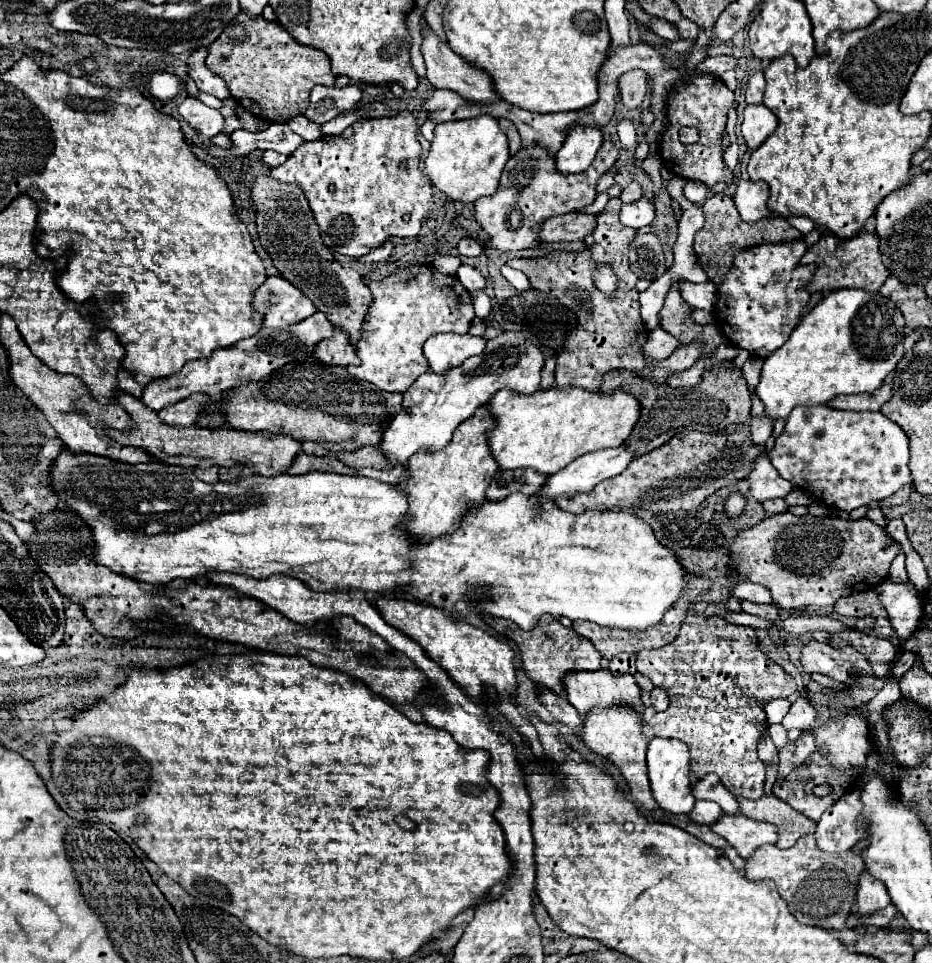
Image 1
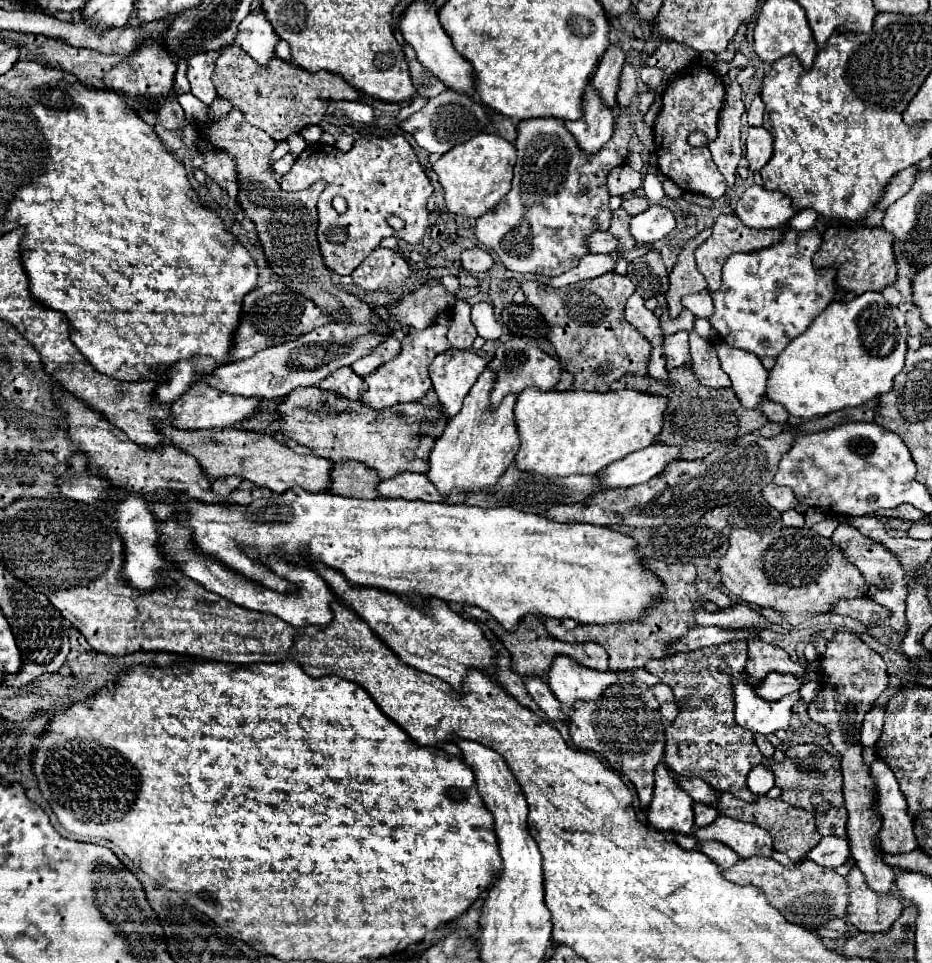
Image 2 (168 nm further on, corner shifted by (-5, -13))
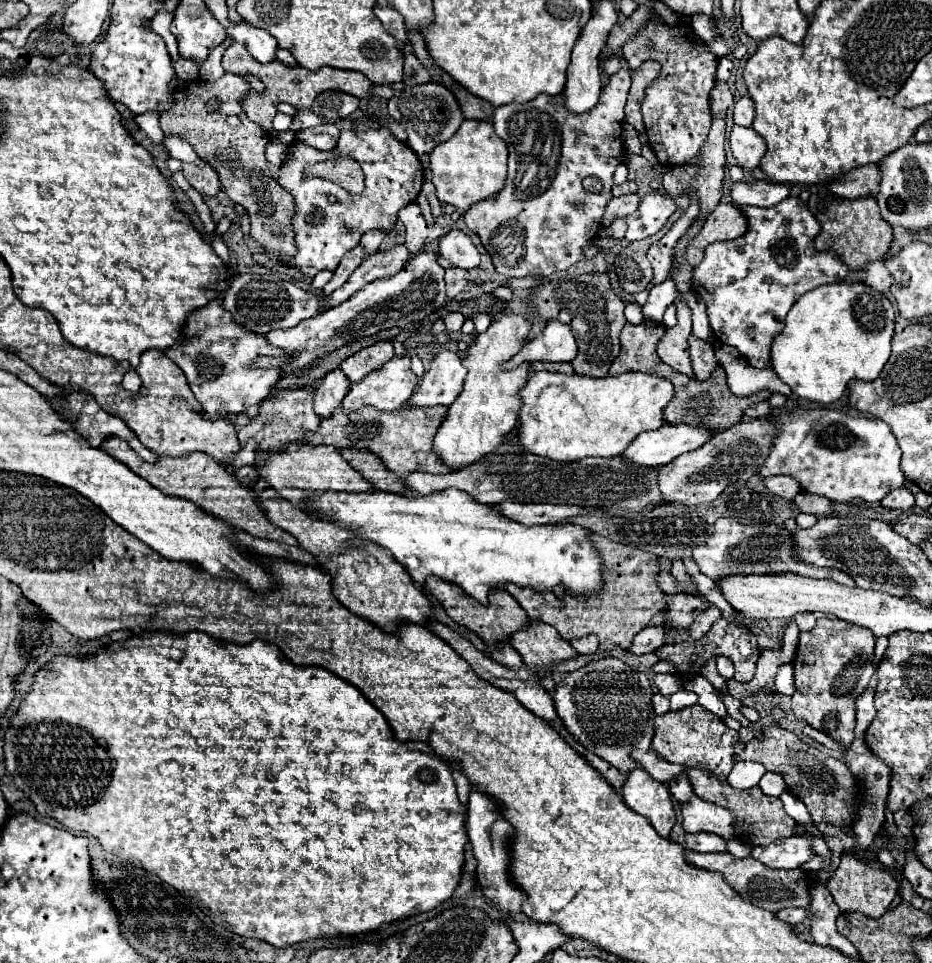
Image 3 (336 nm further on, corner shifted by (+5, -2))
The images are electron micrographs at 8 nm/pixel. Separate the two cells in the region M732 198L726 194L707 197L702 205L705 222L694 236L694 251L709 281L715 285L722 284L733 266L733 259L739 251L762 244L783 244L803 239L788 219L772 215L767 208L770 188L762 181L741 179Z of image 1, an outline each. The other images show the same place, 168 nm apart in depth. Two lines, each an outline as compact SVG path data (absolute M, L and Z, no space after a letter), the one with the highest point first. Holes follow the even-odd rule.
M741 179L736 189L733 201L742 220L748 223L759 222L771 214L767 208L770 198L767 183Z
M715 193L715 196L707 197L702 205L702 210L705 214L705 222L701 230L694 236L694 251L709 281L715 285L724 282L733 266L733 259L739 251L762 246L762 244L783 244L804 238L803 234L782 216L770 214L759 222L745 222L737 211L733 197L730 198L723 193Z

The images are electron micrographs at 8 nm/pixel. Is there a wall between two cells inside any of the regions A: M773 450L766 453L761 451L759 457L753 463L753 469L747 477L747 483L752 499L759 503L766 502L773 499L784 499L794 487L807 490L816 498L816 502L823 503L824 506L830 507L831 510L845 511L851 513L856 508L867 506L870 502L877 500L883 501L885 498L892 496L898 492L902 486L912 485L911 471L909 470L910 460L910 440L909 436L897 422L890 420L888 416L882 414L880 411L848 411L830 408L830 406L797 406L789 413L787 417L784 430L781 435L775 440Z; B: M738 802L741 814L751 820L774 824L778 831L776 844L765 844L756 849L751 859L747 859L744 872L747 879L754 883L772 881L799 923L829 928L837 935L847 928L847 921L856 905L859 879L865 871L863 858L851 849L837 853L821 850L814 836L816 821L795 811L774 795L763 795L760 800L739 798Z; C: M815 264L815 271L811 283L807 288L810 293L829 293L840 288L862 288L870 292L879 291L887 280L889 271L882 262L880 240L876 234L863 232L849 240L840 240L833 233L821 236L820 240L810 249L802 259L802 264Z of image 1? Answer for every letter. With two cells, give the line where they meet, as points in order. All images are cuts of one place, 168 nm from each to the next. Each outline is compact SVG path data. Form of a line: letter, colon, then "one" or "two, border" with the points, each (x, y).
A: two, border (768, 453), (767, 456), (770, 459), (770, 463), (782, 477), (790, 481), (794, 486)
B: two, border (813, 834), (804, 833), (788, 847), (774, 844)
C: one

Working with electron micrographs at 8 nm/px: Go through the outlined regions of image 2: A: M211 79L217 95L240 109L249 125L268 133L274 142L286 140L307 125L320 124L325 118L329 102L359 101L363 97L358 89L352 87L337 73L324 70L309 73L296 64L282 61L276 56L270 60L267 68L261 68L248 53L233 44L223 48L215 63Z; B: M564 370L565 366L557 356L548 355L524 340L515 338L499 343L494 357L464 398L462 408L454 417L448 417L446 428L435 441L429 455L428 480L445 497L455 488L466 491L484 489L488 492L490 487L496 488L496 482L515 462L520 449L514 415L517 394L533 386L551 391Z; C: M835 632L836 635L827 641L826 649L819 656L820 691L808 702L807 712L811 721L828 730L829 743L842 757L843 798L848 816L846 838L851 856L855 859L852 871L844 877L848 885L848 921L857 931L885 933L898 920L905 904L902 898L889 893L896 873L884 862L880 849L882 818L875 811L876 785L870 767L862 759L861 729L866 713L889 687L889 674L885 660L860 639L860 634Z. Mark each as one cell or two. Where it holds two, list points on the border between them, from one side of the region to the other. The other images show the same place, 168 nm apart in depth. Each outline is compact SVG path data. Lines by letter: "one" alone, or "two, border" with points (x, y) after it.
A: one
B: two, border (488, 365), (496, 376), (489, 393), (490, 402), (496, 405), (507, 394), (516, 394)
C: two, border (855, 865), (864, 876), (865, 882), (873, 890), (889, 893)

